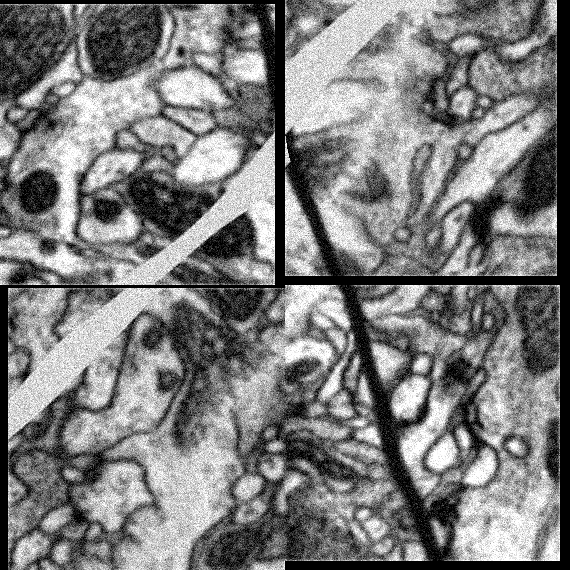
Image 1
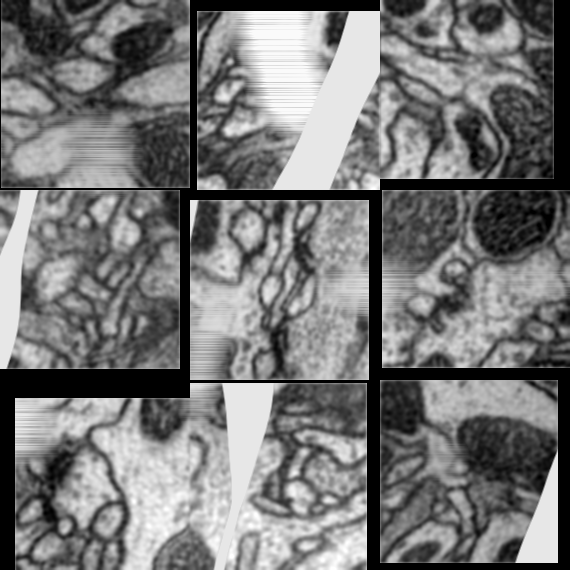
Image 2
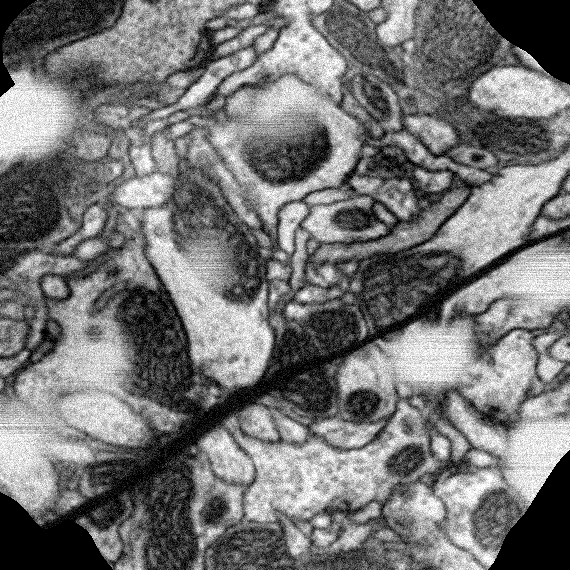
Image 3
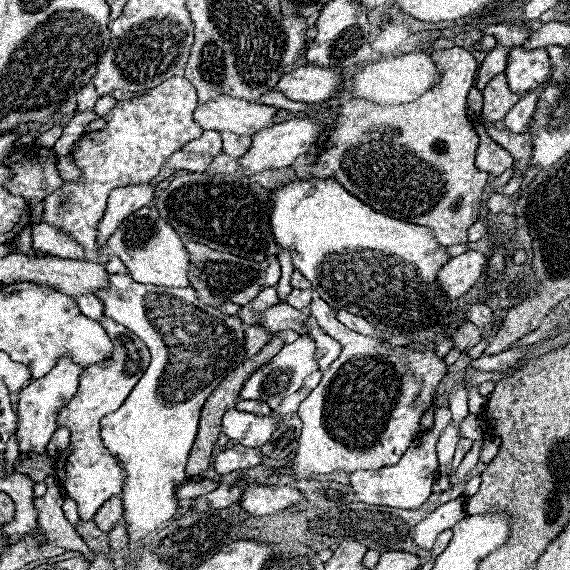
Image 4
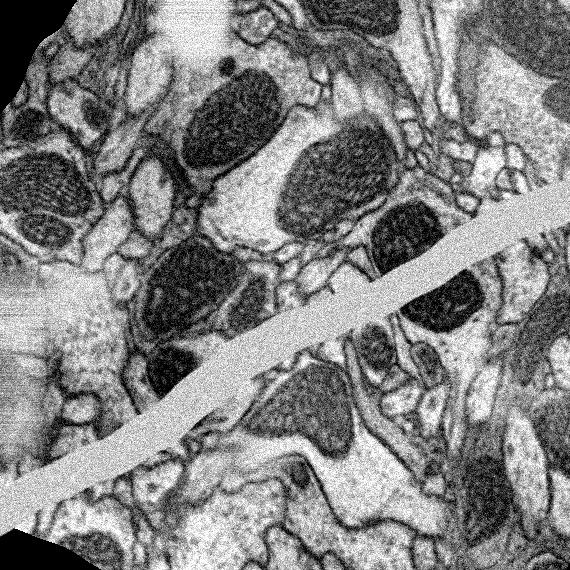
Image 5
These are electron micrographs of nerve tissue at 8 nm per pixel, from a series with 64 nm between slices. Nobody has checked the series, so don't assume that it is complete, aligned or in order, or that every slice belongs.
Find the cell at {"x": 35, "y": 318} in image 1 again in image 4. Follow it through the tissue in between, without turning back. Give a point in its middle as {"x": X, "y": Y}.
{"x": 35, "y": 325}

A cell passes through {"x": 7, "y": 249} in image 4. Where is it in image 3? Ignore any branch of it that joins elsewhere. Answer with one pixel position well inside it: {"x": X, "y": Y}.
{"x": 477, "y": 457}

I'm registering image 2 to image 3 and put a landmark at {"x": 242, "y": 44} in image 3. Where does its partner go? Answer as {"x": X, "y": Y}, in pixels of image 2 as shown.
{"x": 283, "y": 281}

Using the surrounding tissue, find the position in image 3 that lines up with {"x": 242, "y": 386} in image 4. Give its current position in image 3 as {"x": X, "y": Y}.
{"x": 382, "y": 235}

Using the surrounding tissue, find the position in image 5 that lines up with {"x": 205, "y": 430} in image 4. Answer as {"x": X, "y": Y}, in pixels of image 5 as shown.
{"x": 386, "y": 435}

